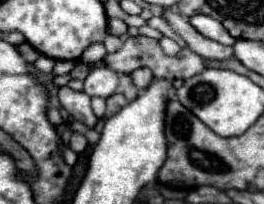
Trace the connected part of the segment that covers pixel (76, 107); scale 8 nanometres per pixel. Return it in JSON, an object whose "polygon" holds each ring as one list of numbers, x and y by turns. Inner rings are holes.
{"polygon":[[64,86,64,88,60,88,58,98,60,98,60,104,68,110,68,114,70,114,74,120,86,124,88,128,94,128,94,126,96,126,98,118,96,118,94,112,92,112,90,96,88,96,88,94,84,94,84,92,74,92,72,88]]}

